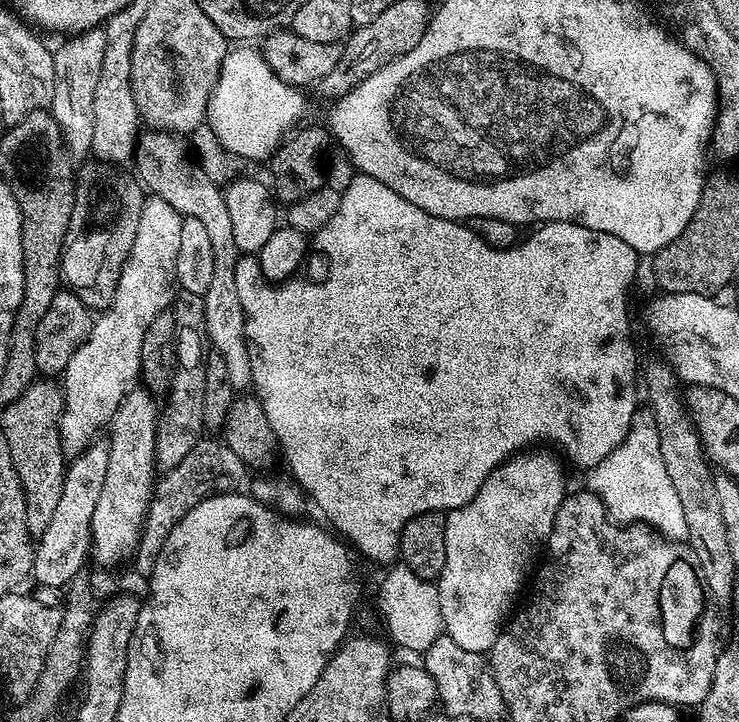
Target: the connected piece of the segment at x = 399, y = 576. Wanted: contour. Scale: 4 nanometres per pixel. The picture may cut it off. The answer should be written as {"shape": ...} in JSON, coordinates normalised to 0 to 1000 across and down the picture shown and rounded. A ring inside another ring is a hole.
{"shape":[[[545,778],[526,785],[521,792],[525,794],[514,809],[509,831],[514,835],[514,850],[530,880],[529,891],[536,891],[541,898],[553,898],[563,906],[572,906],[601,875],[598,839],[593,834],[589,807],[566,801],[566,795],[560,795]]]}

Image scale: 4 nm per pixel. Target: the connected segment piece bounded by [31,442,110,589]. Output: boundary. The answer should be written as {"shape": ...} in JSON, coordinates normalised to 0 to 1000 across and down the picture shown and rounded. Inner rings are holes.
{"shape":[[[126,612],[91,644],[84,690],[78,693],[77,705],[62,734],[50,747],[45,763],[42,799],[49,809],[85,816],[116,784],[114,781],[119,778],[123,763],[126,712],[133,690],[138,686],[147,640],[149,623],[145,614]]]}

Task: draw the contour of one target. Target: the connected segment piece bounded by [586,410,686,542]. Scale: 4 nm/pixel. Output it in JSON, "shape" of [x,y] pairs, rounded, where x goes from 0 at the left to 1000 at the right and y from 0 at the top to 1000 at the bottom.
{"shape":[[[862,568],[842,618],[809,640],[809,645],[794,650],[793,659],[794,680],[816,695],[819,711],[835,726],[876,726],[903,747],[916,751],[927,747],[928,716],[923,713],[923,695],[917,695],[912,673],[907,673],[901,640],[896,640],[890,590],[881,569]]]}

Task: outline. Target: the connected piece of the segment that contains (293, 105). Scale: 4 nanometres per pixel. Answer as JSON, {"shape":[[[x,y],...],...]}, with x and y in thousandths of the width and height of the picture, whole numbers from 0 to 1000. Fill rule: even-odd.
{"shape":[[[315,65],[300,86],[300,97],[281,143],[279,172],[287,176],[294,197],[311,215],[325,215],[330,222],[361,223],[386,190],[407,170],[413,129],[382,114],[382,108],[376,108],[359,86],[356,71],[346,68],[345,72],[341,66],[345,65]]]}

